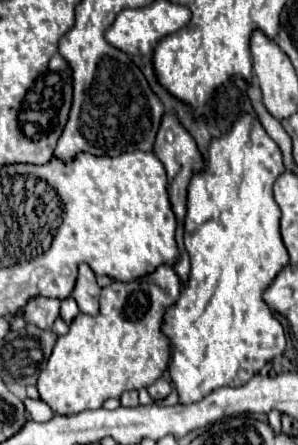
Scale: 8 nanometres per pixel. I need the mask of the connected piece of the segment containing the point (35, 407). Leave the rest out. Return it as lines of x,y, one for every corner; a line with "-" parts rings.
24,398
24,408
32,416
32,420
36,420
36,422
46,422
46,420
50,420
54,416
52,408
48,404
44,404
42,400

